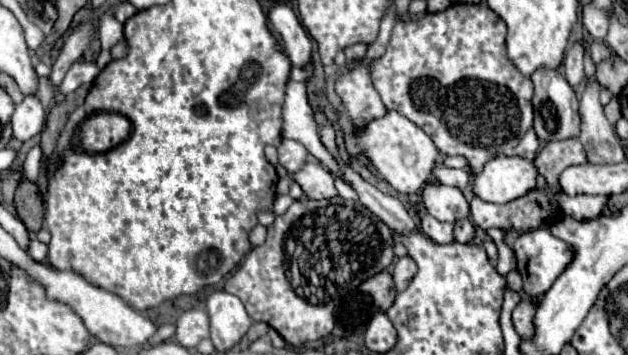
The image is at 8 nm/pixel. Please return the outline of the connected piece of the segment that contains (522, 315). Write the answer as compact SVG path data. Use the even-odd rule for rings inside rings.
M521 301L513 309L513 325L519 337L525 339L525 335L533 335L533 315L535 315L535 305L531 301Z

